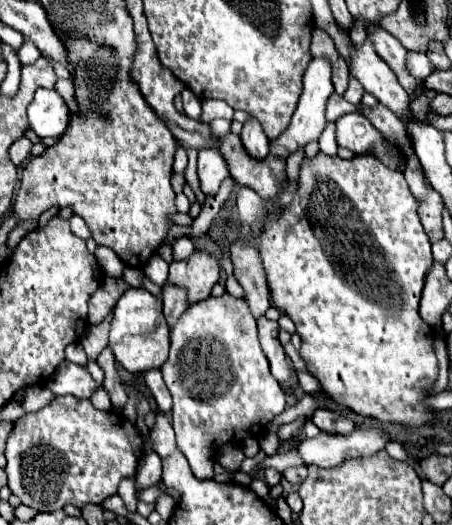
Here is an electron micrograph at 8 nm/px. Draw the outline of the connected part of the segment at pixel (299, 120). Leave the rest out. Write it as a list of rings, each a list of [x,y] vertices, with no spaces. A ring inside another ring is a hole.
[[[320,58],[320,60],[312,60],[306,74],[304,74],[304,92],[300,96],[298,108],[292,116],[290,126],[286,128],[286,132],[282,132],[278,138],[270,140],[270,154],[272,156],[282,156],[288,158],[290,154],[294,154],[298,148],[304,148],[308,142],[314,142],[320,138],[322,130],[326,128],[326,118],[324,118],[324,108],[326,108],[326,98],[334,92],[334,86],[330,82],[330,62]]]

